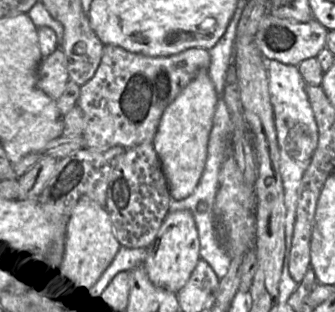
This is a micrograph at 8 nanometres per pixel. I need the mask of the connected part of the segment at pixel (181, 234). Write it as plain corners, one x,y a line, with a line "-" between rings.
187,210
168,212
155,238
146,249
142,267
151,283
177,294
200,259
198,233
192,214

